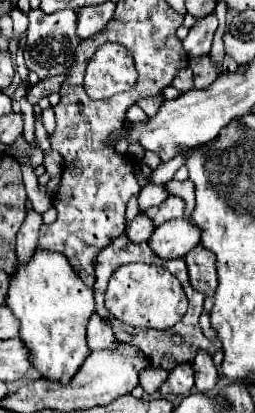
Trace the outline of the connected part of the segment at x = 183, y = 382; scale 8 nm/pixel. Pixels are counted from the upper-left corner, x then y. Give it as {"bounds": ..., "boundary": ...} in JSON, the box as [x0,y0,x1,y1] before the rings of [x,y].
{"bounds":[160,362,194,396],"boundary":[[[184,362],[180,366],[174,366],[170,370],[168,380],[160,386],[160,392],[164,396],[178,396],[178,394],[190,394],[194,388],[194,370],[190,362]]]}

